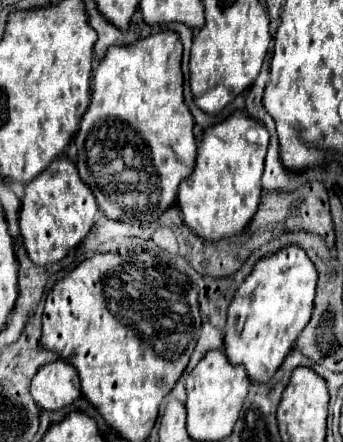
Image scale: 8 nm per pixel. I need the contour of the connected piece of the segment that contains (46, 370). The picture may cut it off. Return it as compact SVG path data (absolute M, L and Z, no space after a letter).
M56 360L44 364L32 380L30 394L42 410L60 410L82 396L80 378L72 364Z

